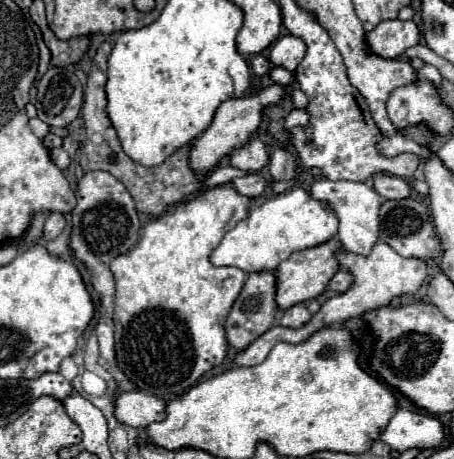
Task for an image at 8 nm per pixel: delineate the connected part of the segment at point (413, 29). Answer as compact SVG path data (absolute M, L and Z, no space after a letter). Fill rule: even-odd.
M385 20L365 34L367 52L393 60L419 42L419 28L413 20Z

